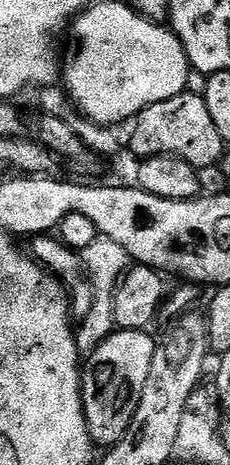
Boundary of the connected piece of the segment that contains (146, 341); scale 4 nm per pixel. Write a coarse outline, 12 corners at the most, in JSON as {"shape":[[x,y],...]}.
{"shape":[[115,330],[82,385],[95,444],[130,431],[156,350],[149,330]]}

